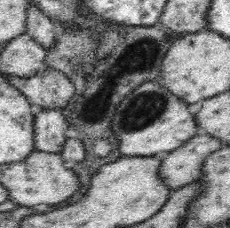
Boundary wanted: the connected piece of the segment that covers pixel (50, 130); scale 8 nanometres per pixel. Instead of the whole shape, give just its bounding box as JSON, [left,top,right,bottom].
[34,110,70,154]

